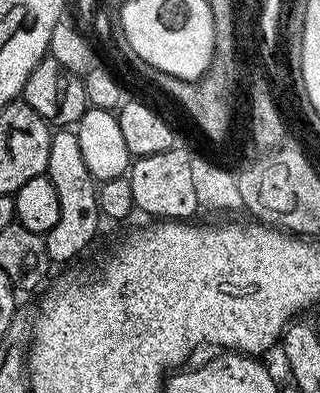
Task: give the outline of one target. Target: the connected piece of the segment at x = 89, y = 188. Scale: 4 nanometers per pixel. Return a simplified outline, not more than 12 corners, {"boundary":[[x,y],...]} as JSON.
{"boundary":[[52,131],[45,175],[61,215],[45,233],[52,265],[94,242],[97,182],[74,131]]}

